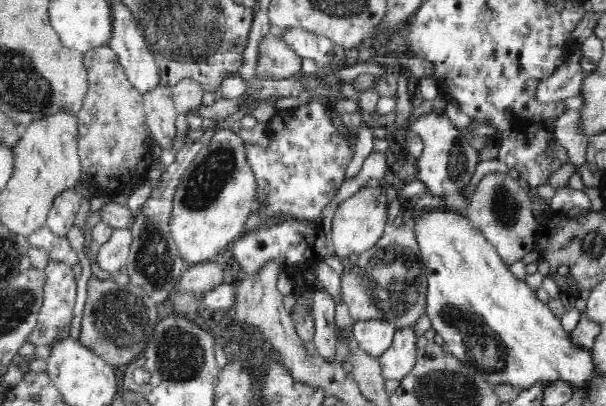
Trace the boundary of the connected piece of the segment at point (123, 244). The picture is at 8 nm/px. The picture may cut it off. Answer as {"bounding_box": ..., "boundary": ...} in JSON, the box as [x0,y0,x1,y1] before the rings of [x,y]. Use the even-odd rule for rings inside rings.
{"bounding_box":[97,227,132,276],"boundary":[[[129,227],[114,228],[109,240],[97,250],[97,266],[110,276],[127,265],[132,243],[132,232]]]}

